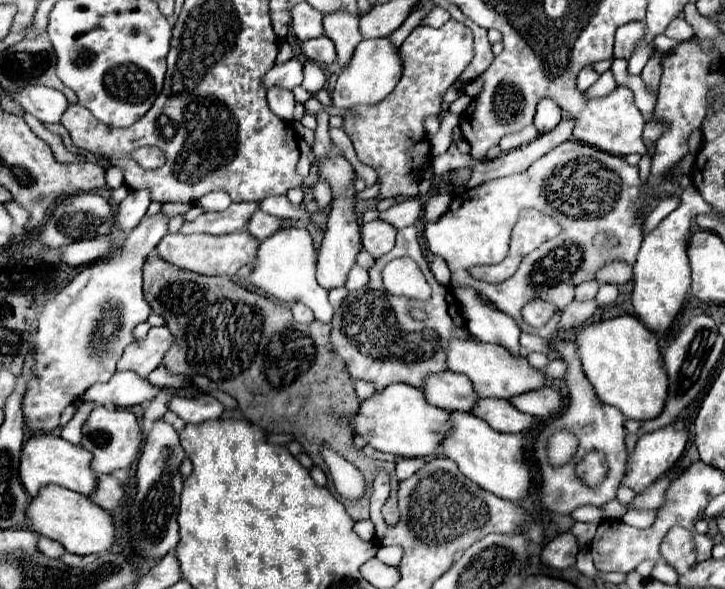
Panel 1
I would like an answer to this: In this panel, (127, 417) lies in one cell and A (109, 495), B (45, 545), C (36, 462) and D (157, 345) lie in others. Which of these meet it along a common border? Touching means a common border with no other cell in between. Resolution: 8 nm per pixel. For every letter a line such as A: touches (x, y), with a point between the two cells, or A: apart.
A: touches (107, 474)
B: apart
C: touches (92, 458)
D: apart

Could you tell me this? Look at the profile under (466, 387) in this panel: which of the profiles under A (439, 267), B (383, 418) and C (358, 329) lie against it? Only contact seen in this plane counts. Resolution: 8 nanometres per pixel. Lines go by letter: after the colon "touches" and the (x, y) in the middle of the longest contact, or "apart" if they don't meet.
A: apart
B: touches (431, 403)
C: touches (434, 374)

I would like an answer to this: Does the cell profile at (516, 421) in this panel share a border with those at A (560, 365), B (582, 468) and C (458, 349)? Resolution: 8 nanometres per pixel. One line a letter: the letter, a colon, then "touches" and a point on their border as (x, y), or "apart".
A: apart
B: apart
C: touches (496, 397)

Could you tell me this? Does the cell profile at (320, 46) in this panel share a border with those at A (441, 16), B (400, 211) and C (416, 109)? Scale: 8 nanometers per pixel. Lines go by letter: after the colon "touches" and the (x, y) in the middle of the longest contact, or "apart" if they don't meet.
A: apart
B: apart
C: apart

